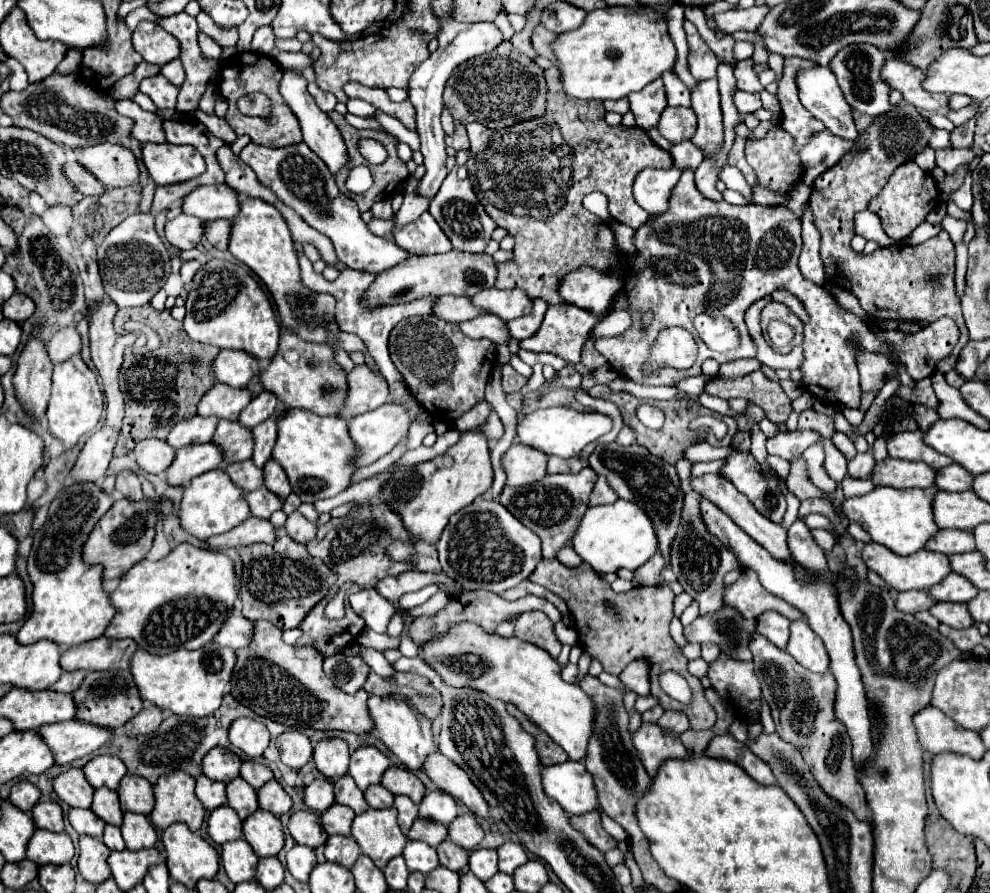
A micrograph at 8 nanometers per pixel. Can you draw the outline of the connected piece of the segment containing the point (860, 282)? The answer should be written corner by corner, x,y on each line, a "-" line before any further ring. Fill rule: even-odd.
900,102
892,106
884,116
876,116
872,124
860,134
858,148
852,148
848,156
844,156
836,166
828,168
822,176
812,184
810,208
814,214
814,222
822,234
822,260
826,266
826,276
830,282
850,290
860,300
862,308
876,320
916,320
916,322
934,322
942,316
950,316
956,320
960,330
960,340
950,354
948,360
938,362
936,370
946,374
956,370
958,352
966,346
968,330
964,326
960,296
956,296
954,284
954,244
946,230
938,236
918,244
918,246
896,244
886,248
878,248
870,256
860,256
852,250
850,240
854,236
854,214
866,210
868,200
874,198
890,174
902,166
904,162
914,160
932,136
934,126
920,114
920,110
908,102
-
882,310
892,310
896,314
878,314

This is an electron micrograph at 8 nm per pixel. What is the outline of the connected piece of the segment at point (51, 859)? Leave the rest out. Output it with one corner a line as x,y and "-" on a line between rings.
36,830
28,842
28,858
38,866
44,864
66,864
74,856
72,840
66,832
54,834
48,830

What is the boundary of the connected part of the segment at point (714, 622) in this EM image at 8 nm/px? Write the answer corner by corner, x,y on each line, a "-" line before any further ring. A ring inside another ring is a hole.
724,604
720,612
698,616
684,628
684,634
688,642
714,642
720,644
722,654
752,662
752,652
748,648
752,632
748,630
746,620
740,616
740,612
728,604

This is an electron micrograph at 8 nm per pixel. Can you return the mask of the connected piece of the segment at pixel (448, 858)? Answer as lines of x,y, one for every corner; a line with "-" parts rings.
444,840
442,844
438,844
436,852
438,852
440,864
454,872
464,870
464,866
468,864
468,852
464,848
460,848
458,844
452,844
450,840

